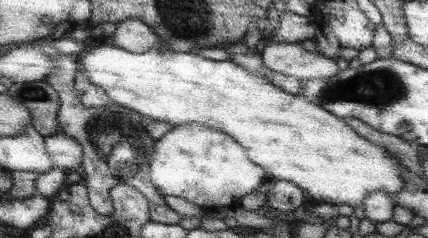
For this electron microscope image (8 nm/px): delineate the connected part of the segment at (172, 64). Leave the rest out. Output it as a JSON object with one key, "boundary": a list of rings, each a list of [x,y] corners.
{"boundary":[[[109,41],[87,48],[76,59],[80,72],[84,72],[94,85],[101,87],[110,102],[156,121],[166,121],[172,125],[199,123],[224,131],[246,149],[248,159],[262,167],[270,179],[294,183],[314,199],[354,208],[361,206],[363,199],[378,191],[387,193],[394,200],[395,195],[405,186],[404,171],[400,171],[400,167],[404,166],[386,148],[358,136],[348,123],[332,115],[332,112],[310,103],[300,94],[292,95],[282,91],[265,77],[246,71],[232,60],[216,61],[192,52],[162,52],[159,47],[146,53],[132,53]]]}

